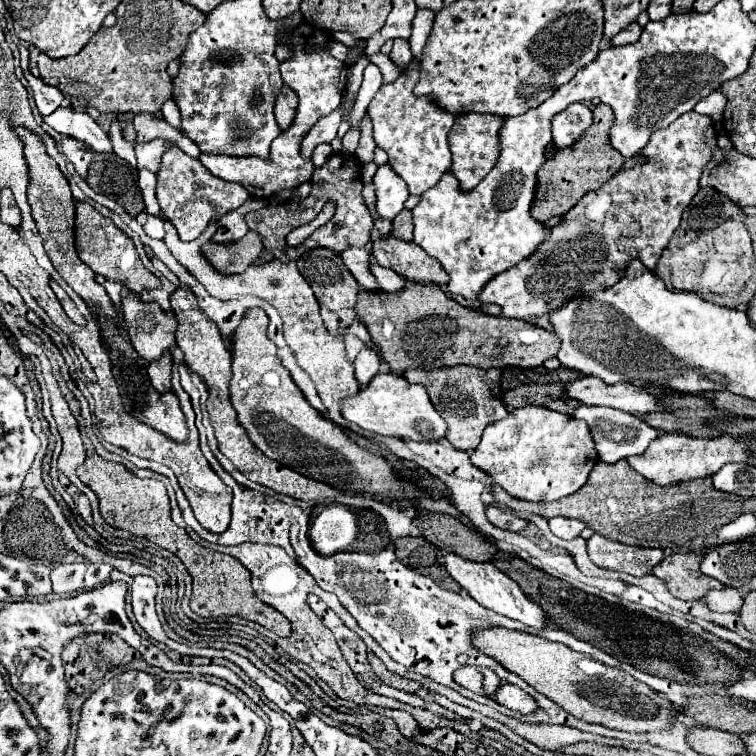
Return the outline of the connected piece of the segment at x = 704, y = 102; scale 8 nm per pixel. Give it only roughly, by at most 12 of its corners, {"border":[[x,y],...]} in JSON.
{"border":[[721,91],[695,105],[695,111],[709,115],[713,123],[719,123],[723,117],[725,97]]}

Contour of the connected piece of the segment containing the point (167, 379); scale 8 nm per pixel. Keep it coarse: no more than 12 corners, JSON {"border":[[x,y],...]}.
{"border":[[171,353],[151,361],[147,375],[159,393],[171,391]]}

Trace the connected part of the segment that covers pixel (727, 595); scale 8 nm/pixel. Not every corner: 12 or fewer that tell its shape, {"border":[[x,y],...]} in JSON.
{"border":[[731,587],[709,591],[705,601],[717,613],[739,613],[741,593]]}

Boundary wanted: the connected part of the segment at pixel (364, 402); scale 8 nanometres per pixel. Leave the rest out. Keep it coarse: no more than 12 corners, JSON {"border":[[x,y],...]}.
{"border":[[379,373],[341,403],[347,421],[403,441],[447,423],[423,385]]}

